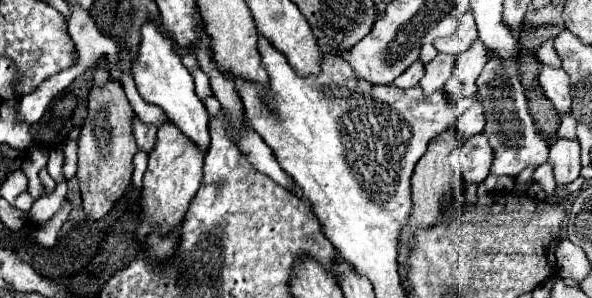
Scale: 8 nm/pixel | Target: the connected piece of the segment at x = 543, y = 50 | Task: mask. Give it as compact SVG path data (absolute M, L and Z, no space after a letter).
M550 36L548 40L544 40L544 42L538 46L536 58L538 58L542 64L560 66L560 58L556 56L556 50L554 50L554 38L552 38L552 36Z

